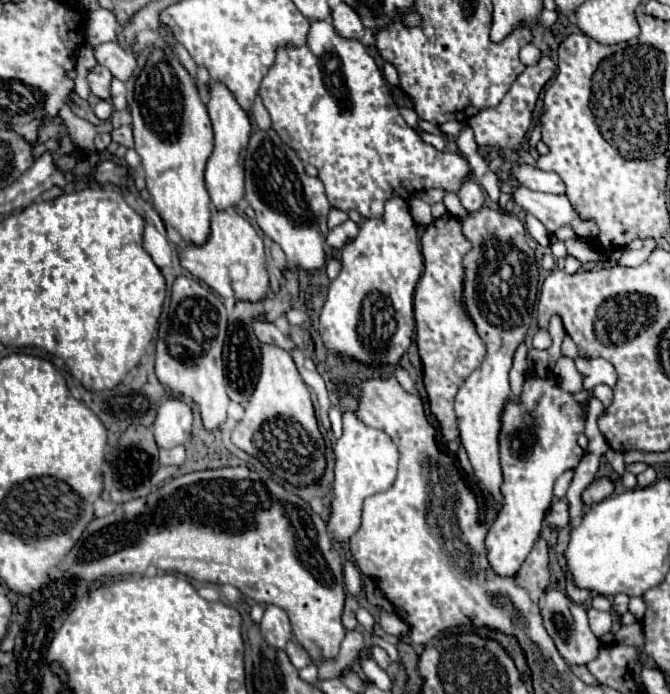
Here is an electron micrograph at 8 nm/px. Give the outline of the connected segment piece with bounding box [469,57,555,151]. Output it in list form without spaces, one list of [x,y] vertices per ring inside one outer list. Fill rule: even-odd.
[[[541,57],[541,61],[537,65],[525,67],[525,71],[517,77],[517,81],[513,83],[513,87],[507,91],[507,95],[503,97],[503,101],[497,107],[489,107],[489,109],[483,109],[477,115],[473,115],[469,119],[469,125],[475,131],[477,145],[481,145],[481,147],[489,145],[489,147],[509,149],[509,151],[521,149],[527,143],[527,131],[531,129],[537,97],[539,97],[541,89],[545,87],[545,83],[553,77],[553,73],[555,73],[555,63],[551,61],[551,57]]]

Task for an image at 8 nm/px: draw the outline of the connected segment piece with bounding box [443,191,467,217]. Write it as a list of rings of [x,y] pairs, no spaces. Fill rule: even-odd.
[[[445,191],[443,203],[445,203],[445,207],[447,207],[447,211],[449,211],[451,215],[459,215],[459,217],[465,217],[465,215],[467,215],[467,211],[461,207],[461,203],[459,203],[459,199],[457,199],[457,193]]]

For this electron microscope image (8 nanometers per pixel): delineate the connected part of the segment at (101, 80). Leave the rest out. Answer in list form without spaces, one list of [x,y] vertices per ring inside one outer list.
[[[95,65],[89,73],[87,73],[87,83],[93,95],[97,95],[99,99],[111,99],[109,93],[109,83],[111,83],[111,73],[109,69],[105,69],[103,65]]]

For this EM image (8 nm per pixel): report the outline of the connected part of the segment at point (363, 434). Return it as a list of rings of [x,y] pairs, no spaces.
[[[343,413],[343,437],[335,445],[335,483],[331,513],[327,519],[327,529],[333,541],[345,543],[353,537],[353,533],[357,533],[361,527],[363,501],[369,495],[385,491],[393,485],[397,475],[397,459],[397,447],[383,431],[369,429],[355,417],[355,413]]]

